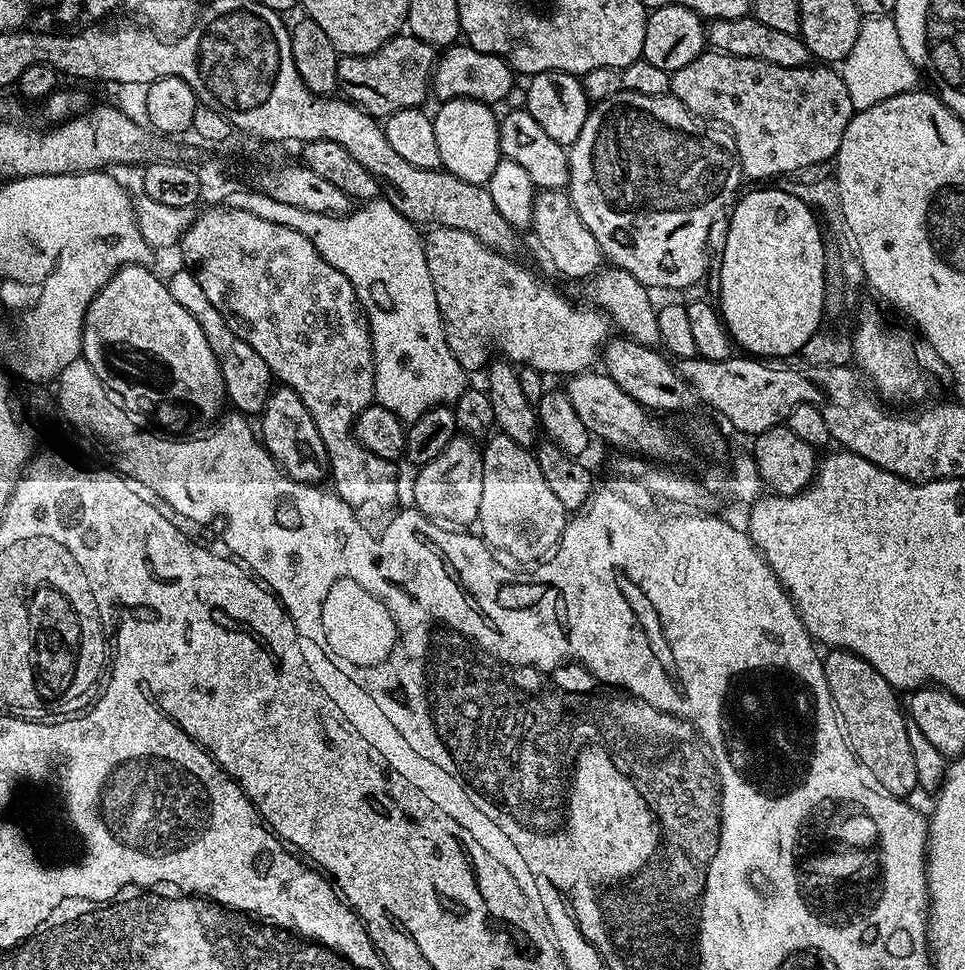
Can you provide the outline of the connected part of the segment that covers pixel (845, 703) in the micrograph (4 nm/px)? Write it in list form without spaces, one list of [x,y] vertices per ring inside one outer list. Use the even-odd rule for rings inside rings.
[[[829,649],[822,659],[832,704],[854,757],[881,791],[897,799],[905,799],[919,785],[906,734],[907,717],[901,703],[900,706],[898,704],[895,689],[865,659],[850,650]]]

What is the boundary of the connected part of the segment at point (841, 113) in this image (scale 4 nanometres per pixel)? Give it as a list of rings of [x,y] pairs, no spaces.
[[[705,50],[701,56],[694,58],[694,62],[671,73],[670,92],[696,116],[717,120],[731,132],[736,139],[736,155],[740,157],[745,177],[753,176],[756,180],[764,180],[767,176],[784,178],[799,173],[796,172],[799,168],[808,168],[823,160],[831,161],[842,142],[842,134],[846,134],[846,126],[853,118],[854,109],[843,75],[836,70],[824,71],[828,72],[815,72],[812,66],[787,68],[749,56]]]

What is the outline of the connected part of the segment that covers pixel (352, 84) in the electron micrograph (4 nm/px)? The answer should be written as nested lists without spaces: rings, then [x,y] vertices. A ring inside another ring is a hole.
[[[397,34],[368,56],[340,56],[338,59],[339,91],[370,116],[387,118],[407,108],[419,108],[430,96],[438,52],[433,45],[411,34]]]

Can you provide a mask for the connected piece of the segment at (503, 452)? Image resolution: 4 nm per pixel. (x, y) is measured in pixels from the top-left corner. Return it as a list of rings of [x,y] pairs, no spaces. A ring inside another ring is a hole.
[[[495,435],[482,448],[484,469],[478,532],[488,547],[497,553],[505,552],[506,555],[531,565],[555,552],[570,516],[562,502],[558,502],[554,490],[550,490],[550,482],[546,482],[533,449],[519,444],[509,436]]]

